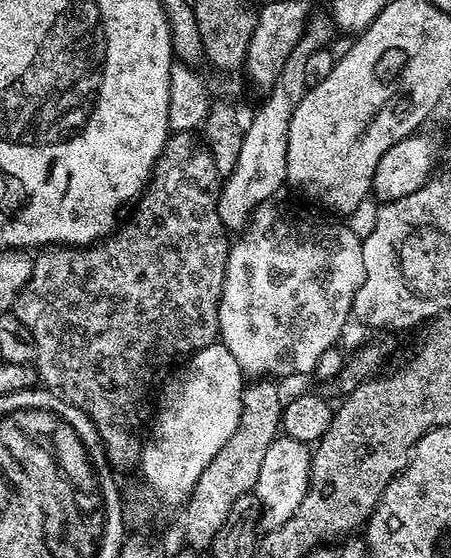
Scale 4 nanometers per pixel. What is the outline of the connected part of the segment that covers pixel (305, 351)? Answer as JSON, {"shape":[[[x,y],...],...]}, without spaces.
{"shape":[[[270,200],[267,202],[261,203],[260,206],[257,207],[256,210],[253,211],[253,215],[249,217],[249,225],[245,227],[243,233],[240,235],[241,238],[232,243],[229,259],[227,260],[227,272],[225,273],[225,283],[223,284],[223,292],[221,293],[221,304],[219,306],[220,312],[220,331],[219,338],[220,341],[224,344],[224,346],[229,349],[231,352],[231,356],[235,356],[235,360],[239,360],[239,368],[241,369],[242,375],[246,379],[249,380],[265,380],[270,376],[277,376],[273,374],[282,374],[283,377],[289,378],[292,374],[308,374],[312,375],[316,368],[316,364],[319,362],[319,358],[323,355],[329,348],[332,346],[338,345],[340,339],[340,332],[343,329],[343,324],[345,321],[351,318],[353,314],[353,301],[355,300],[355,296],[359,292],[359,288],[363,284],[363,280],[365,279],[365,269],[363,268],[363,248],[361,247],[361,243],[363,241],[362,235],[359,233],[356,234],[355,231],[352,230],[349,226],[344,226],[341,222],[332,222],[329,218],[320,218],[317,214],[308,214],[305,210],[292,210],[289,206],[276,206],[276,201]]]}

